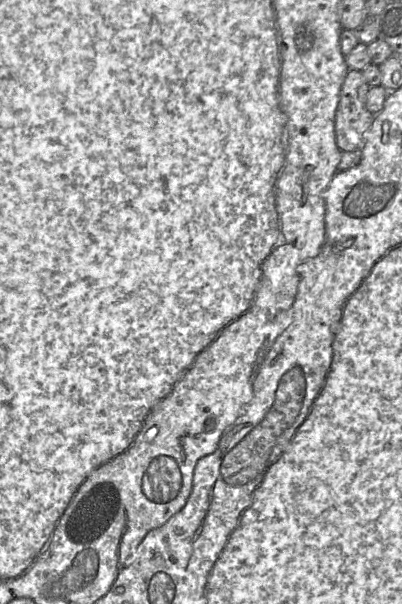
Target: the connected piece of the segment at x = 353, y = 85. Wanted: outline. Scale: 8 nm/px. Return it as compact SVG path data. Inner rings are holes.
M349 70L335 115L336 143L341 152L359 152L363 145L375 117L366 107L369 88L362 71Z

